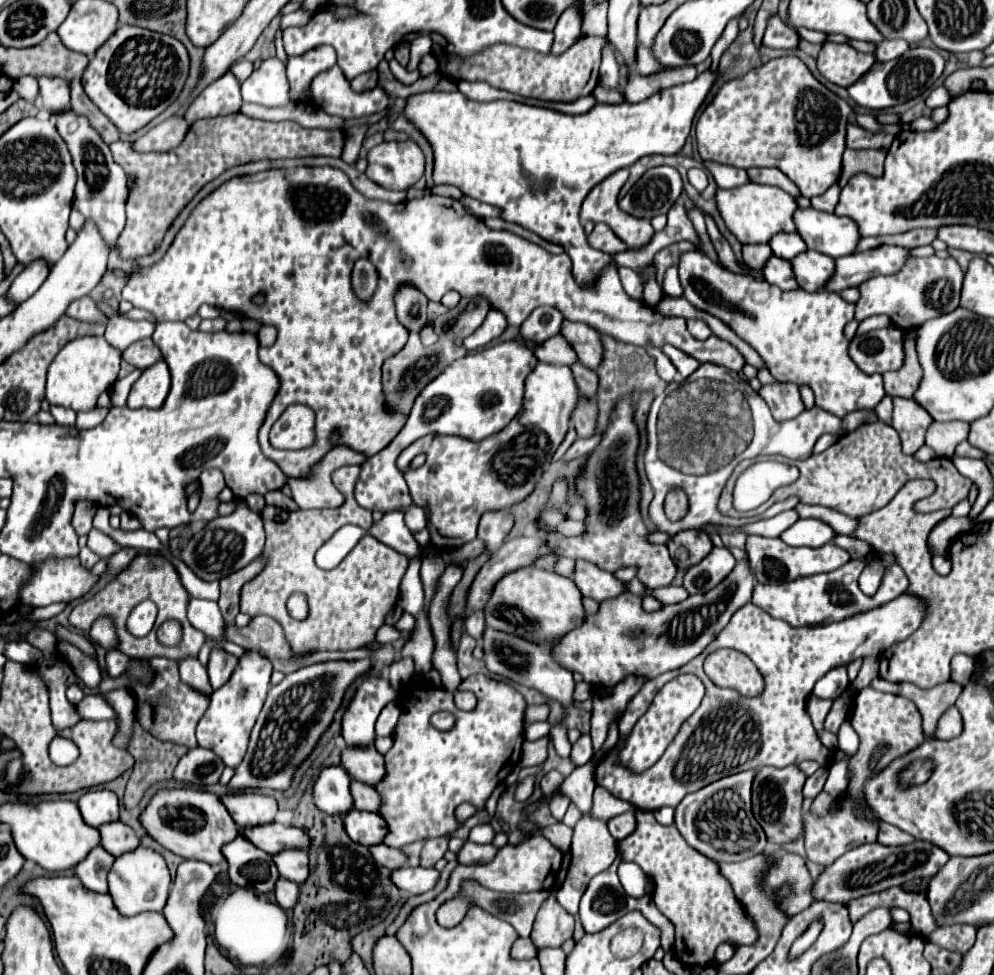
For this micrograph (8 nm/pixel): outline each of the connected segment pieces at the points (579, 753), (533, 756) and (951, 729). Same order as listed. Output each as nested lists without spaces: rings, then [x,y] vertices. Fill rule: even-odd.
[[[581,735],[581,737],[579,737],[579,741],[573,745],[573,751],[571,751],[571,761],[573,761],[575,765],[585,765],[591,757],[593,757],[591,737],[589,737],[589,735]]]
[[[547,737],[535,741],[535,743],[523,743],[523,755],[521,755],[521,767],[541,765],[547,755]]]
[[[949,707],[945,711],[945,715],[941,715],[939,725],[935,729],[937,733],[931,739],[951,739],[951,737],[957,737],[961,733],[961,727],[963,727],[963,723],[961,723],[961,715],[959,715],[957,707]]]

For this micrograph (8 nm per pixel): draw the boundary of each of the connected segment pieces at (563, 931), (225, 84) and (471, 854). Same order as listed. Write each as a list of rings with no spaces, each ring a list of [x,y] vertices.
[[[558,885],[551,888],[552,894],[541,905],[533,925],[531,939],[537,949],[561,947],[573,935],[573,915],[558,905],[554,893]]]
[[[229,73],[217,83],[211,83],[187,109],[185,121],[187,125],[193,125],[199,119],[211,119],[219,115],[231,115],[241,109],[241,93],[237,79]]]
[[[465,841],[465,845],[457,853],[457,861],[463,865],[481,865],[481,863],[489,863],[489,859],[493,859],[495,853],[497,847],[493,845],[475,845],[471,841]]]

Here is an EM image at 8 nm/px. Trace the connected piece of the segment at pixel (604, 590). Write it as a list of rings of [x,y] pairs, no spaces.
[[[585,559],[575,561],[573,583],[577,585],[577,589],[581,591],[583,597],[591,597],[597,603],[621,595],[623,587],[625,587],[611,573],[599,569],[597,565],[593,565],[593,563],[585,561]]]

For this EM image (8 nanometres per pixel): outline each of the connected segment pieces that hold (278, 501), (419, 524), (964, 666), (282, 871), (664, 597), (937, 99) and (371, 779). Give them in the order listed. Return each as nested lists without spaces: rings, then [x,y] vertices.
[[[281,490],[271,491],[264,495],[266,505],[280,507],[288,511],[298,509],[292,498],[285,495]]]
[[[409,505],[409,507],[401,507],[401,509],[397,509],[397,511],[401,511],[403,515],[405,515],[405,525],[411,529],[411,531],[421,531],[421,529],[425,529],[425,513],[423,513],[423,509],[421,507],[417,507],[417,505]]]
[[[955,655],[951,661],[951,679],[957,683],[967,683],[977,671],[977,661],[967,655]]]
[[[285,849],[273,855],[273,863],[281,877],[303,883],[309,877],[309,857],[305,849]]]
[[[663,587],[663,589],[645,589],[645,593],[641,597],[653,597],[657,601],[661,601],[661,605],[669,605],[669,603],[679,603],[685,597],[689,597],[689,593],[683,587]]]
[[[937,87],[937,89],[927,97],[927,101],[925,101],[925,105],[927,105],[929,109],[937,109],[937,107],[943,107],[943,105],[947,105],[947,103],[949,103],[949,93],[945,93],[943,87]]]
[[[373,745],[345,747],[341,753],[341,765],[351,777],[369,785],[377,783],[377,779],[385,775],[383,755],[379,755]]]

